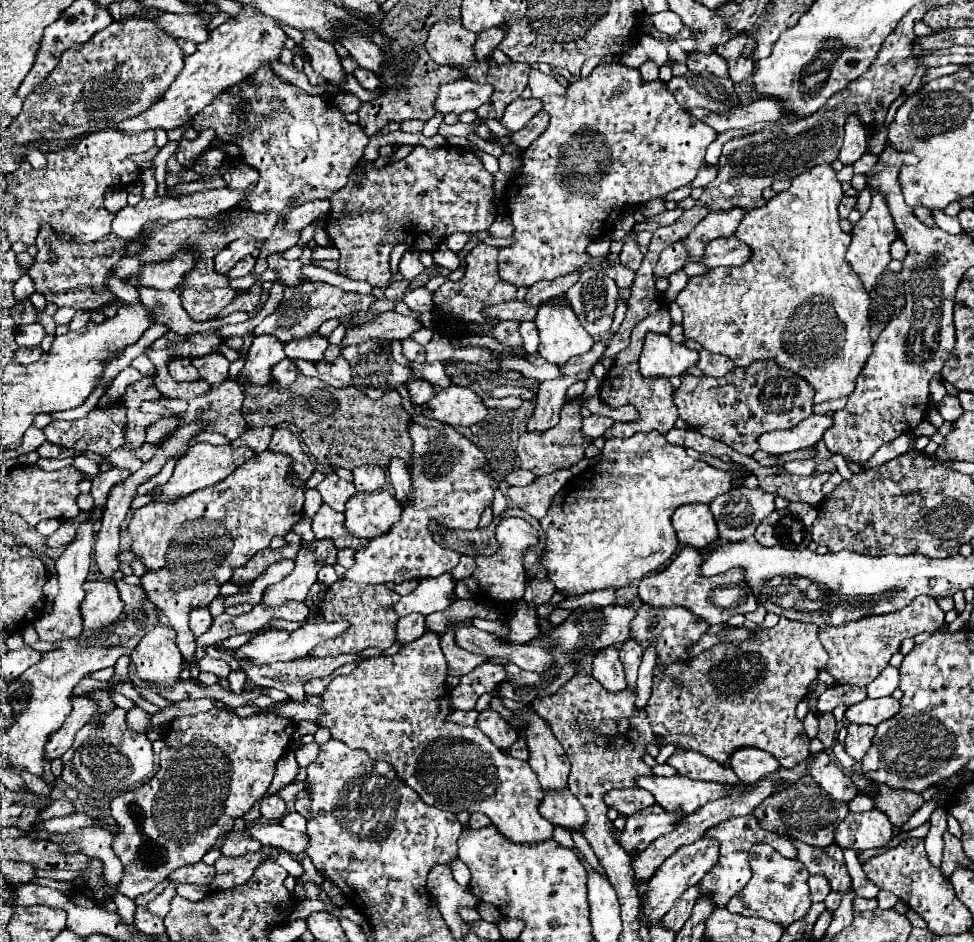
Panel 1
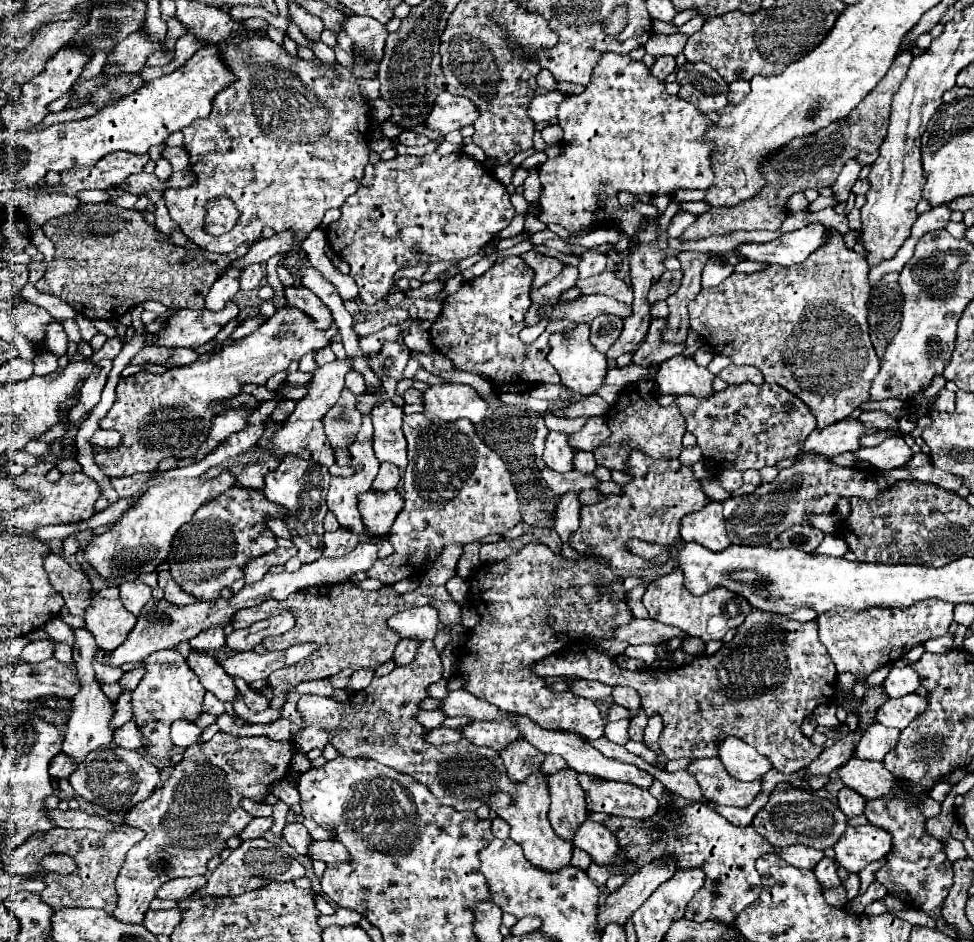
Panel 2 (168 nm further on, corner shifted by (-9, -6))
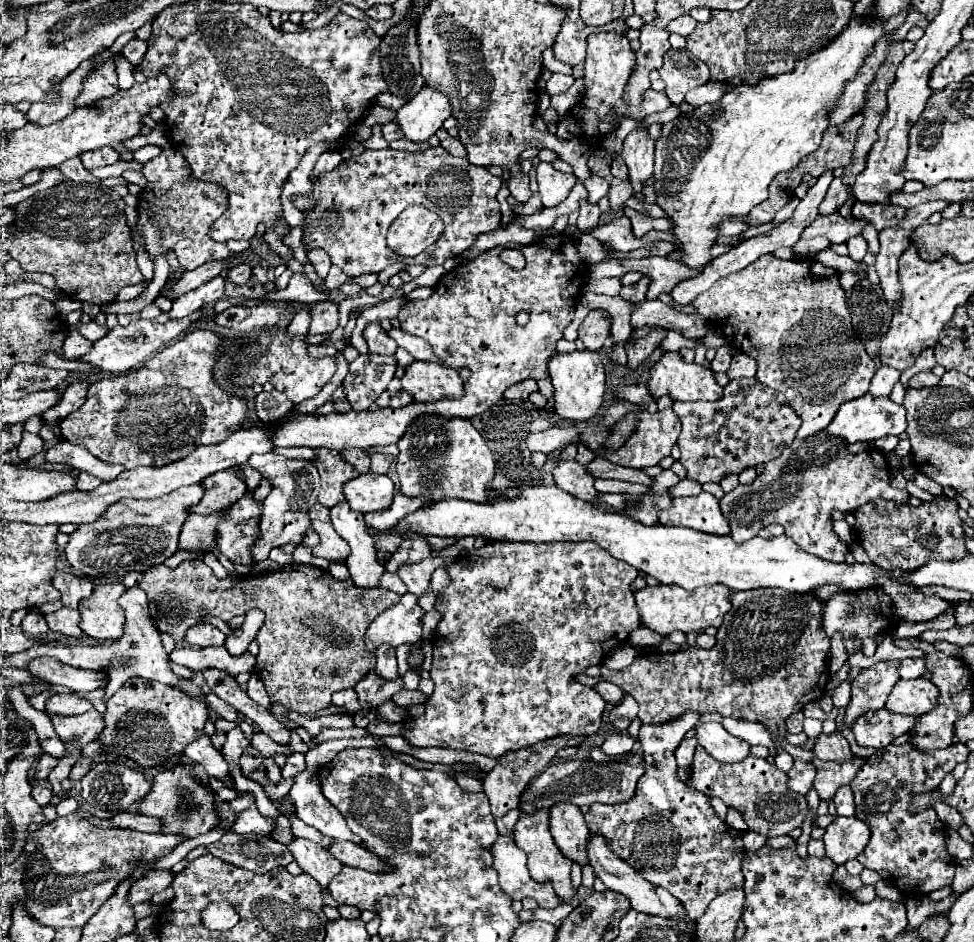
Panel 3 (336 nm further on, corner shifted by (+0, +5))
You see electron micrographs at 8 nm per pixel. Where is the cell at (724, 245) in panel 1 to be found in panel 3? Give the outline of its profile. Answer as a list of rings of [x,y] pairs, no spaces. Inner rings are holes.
[[[839,212],[829,216],[817,216],[805,230],[803,238],[815,238],[815,236],[827,236],[833,244],[841,244],[851,236],[859,236],[863,232],[863,226],[869,222],[865,218],[843,218]]]

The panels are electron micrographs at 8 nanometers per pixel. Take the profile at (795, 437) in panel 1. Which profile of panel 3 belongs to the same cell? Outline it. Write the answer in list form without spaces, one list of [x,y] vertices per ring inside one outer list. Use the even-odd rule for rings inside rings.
[[[869,392],[861,398],[855,398],[855,400],[849,400],[845,404],[841,404],[837,416],[833,418],[833,422],[829,424],[829,434],[833,436],[841,436],[845,438],[849,444],[853,442],[873,442],[877,438],[883,438],[883,436],[899,436],[901,432],[905,432],[907,428],[907,420],[905,420],[905,408],[895,404],[891,398],[875,398],[871,396]]]

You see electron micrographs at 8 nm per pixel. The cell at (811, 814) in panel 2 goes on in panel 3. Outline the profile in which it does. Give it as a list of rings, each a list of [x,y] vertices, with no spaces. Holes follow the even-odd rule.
[[[697,746],[691,774],[685,784],[707,794],[709,798],[721,798],[727,808],[741,812],[749,830],[769,838],[783,836],[795,828],[801,828],[807,816],[807,800],[797,792],[789,792],[787,774],[763,758],[747,756],[739,762],[723,764],[709,756],[701,746]]]

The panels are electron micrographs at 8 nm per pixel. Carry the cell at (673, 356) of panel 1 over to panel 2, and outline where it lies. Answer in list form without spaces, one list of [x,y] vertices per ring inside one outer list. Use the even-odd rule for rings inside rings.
[[[684,353],[674,355],[658,365],[656,371],[656,387],[666,395],[712,395],[712,379],[714,375],[706,367],[698,367],[696,361]]]

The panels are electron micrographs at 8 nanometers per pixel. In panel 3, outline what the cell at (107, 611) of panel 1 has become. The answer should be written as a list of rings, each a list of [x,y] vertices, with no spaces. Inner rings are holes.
[[[121,582],[95,586],[93,594],[79,604],[79,628],[95,640],[119,640],[125,624],[125,612],[117,600],[125,590],[127,588]]]

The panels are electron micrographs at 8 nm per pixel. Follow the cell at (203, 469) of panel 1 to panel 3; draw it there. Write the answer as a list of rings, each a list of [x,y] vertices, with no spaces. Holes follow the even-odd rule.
[[[201,484],[179,488],[155,500],[117,500],[95,522],[77,526],[65,548],[67,562],[93,580],[117,582],[121,582],[127,572],[145,572],[163,564],[179,550],[179,534],[187,518],[187,508],[197,504],[197,500],[201,500]]]

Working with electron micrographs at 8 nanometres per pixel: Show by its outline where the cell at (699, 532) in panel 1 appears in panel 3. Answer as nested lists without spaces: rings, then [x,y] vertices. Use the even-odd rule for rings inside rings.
[[[701,492],[689,498],[673,498],[673,504],[659,512],[659,524],[687,526],[715,536],[731,534],[729,522],[719,508],[719,500],[709,492]]]

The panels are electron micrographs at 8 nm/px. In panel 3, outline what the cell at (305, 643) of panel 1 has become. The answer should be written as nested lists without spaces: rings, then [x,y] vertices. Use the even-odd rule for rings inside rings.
[[[179,646],[169,654],[169,660],[173,664],[191,668],[191,670],[207,670],[217,668],[223,670],[229,676],[237,676],[239,672],[249,672],[255,666],[255,658],[247,652],[245,656],[229,656],[225,648],[191,648],[191,646]]]

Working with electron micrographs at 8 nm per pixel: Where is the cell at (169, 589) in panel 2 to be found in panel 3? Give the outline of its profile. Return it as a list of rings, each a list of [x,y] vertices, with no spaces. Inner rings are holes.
[[[199,558],[193,562],[181,562],[177,568],[157,566],[143,574],[139,588],[147,594],[149,616],[159,632],[169,634],[175,642],[185,640],[185,630],[203,622],[205,616],[215,616],[221,620],[231,620],[233,616],[241,616],[251,608],[259,608],[265,612],[265,622],[257,632],[259,654],[255,672],[265,684],[265,690],[271,702],[279,702],[289,710],[299,714],[317,712],[331,704],[331,694],[353,688],[359,680],[367,676],[375,668],[375,654],[365,650],[365,630],[367,626],[387,608],[399,602],[399,594],[373,588],[373,590],[359,590],[353,580],[335,580],[327,570],[309,566],[309,564],[287,564],[279,570],[265,572],[265,574],[247,574],[237,580],[223,578],[219,580],[211,568]]]

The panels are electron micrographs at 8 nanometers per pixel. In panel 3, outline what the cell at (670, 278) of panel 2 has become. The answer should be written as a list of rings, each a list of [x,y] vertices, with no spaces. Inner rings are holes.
[[[645,276],[639,284],[633,284],[633,286],[623,286],[619,296],[621,296],[623,300],[627,300],[627,302],[641,302],[641,300],[645,300],[647,286],[649,286],[649,278]]]

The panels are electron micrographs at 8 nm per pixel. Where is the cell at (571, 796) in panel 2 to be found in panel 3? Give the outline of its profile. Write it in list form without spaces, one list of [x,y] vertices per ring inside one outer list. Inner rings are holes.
[[[557,804],[551,816],[551,834],[559,850],[579,866],[589,864],[587,860],[587,842],[589,842],[589,828],[583,820],[583,812],[573,808],[573,804]]]

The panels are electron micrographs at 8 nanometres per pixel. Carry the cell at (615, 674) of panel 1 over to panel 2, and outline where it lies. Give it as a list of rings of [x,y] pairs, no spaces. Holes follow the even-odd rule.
[[[616,685],[616,687],[612,689],[612,699],[614,699],[618,705],[630,709],[630,711],[632,711],[632,717],[634,717],[636,711],[640,709],[638,693],[636,693],[634,689],[630,689],[630,687],[620,687],[620,685]]]

